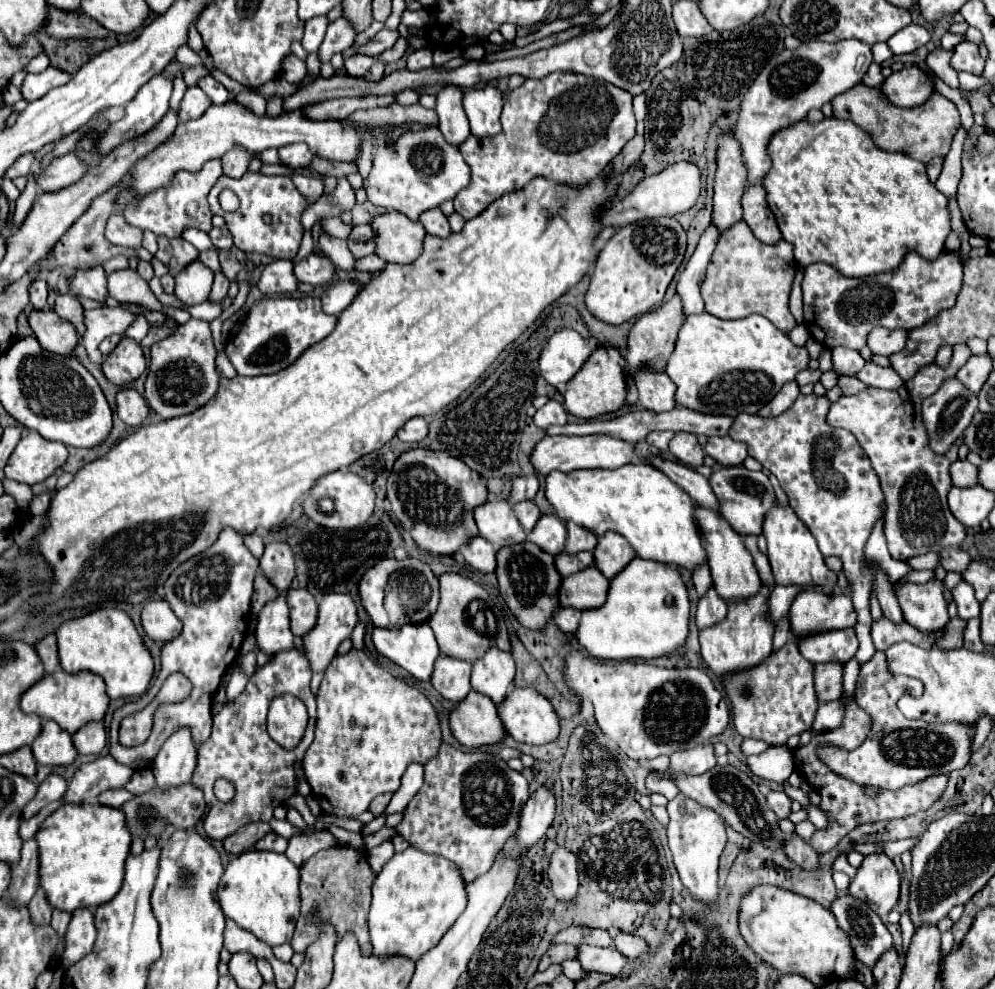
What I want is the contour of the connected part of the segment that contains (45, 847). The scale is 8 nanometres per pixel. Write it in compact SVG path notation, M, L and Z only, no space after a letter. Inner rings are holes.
M63 805L53 815L49 815L39 831L37 831L37 843L39 843L39 885L45 889L47 899L53 907L59 907L63 911L73 913L79 907L95 909L107 901L111 901L117 891L121 889L123 877L125 877L125 859L131 851L131 835L125 827L125 815L121 815L121 809L107 807L107 805Z

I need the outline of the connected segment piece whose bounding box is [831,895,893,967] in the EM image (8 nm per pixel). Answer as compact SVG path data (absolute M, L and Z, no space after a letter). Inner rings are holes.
M843 895L831 905L831 911L839 927L849 935L855 957L865 967L873 967L873 963L893 947L891 933L867 903Z

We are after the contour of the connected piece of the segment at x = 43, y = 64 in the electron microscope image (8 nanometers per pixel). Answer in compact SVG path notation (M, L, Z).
M41 53L32 58L30 62L23 68L26 73L40 73L50 65L50 60L45 53Z

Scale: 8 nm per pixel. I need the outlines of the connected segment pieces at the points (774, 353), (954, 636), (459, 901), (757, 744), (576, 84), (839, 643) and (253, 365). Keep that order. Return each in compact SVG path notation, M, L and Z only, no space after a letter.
M709 313L689 315L679 329L675 351L665 373L677 385L677 403L701 413L731 415L757 413L785 383L809 367L807 347L791 343L789 335L777 331L769 319L749 315L737 321L723 321Z
M959 617L951 619L949 625L947 625L947 633L941 637L937 647L941 647L941 649L959 649L959 647L963 647L963 627L965 627L963 619L959 619Z
M407 847L403 853L395 853L373 881L373 899L369 909L369 937L373 945L373 955L377 955L379 959L385 959L389 955L405 955L407 959L417 961L423 953L427 953L441 941L447 929L463 913L465 905L465 881L455 863L445 861L439 855L423 853L415 847Z
M745 739L745 741L741 743L741 751L743 751L745 755L757 755L757 753L767 751L767 749L769 749L769 743L761 743L761 741L757 741L757 739Z
M557 71L557 73L551 73L551 75L543 77L543 79L527 79L519 89L511 91L511 95L509 95L509 99L507 99L507 103L505 103L505 107L503 107L503 113L501 113L501 125L503 125L503 129L501 129L501 133L495 135L495 137L485 137L485 139L479 139L479 137L473 137L473 135L471 135L471 137L459 147L459 151L461 151L463 159L465 159L465 163L471 167L471 183L469 183L469 187L465 187L463 191L459 191L459 195L453 199L455 211L457 211L463 219L469 221L469 219L477 217L483 209L487 209L487 205L491 205L491 203L493 203L495 199L499 199L503 193L509 193L509 191L515 191L515 189L521 189L523 185L527 185L535 175L549 177L549 179L553 179L553 181L557 181L557 183L577 183L577 185L585 185L589 179L595 179L595 177L611 163L611 159L627 145L627 141L635 135L635 115L633 115L633 105L631 105L631 101L633 101L633 95L631 95L631 93L627 93L627 91L623 91L623 89L619 89L619 87L615 87L615 85L611 85L611 83L607 83L607 81L603 81L603 79L585 77L585 75L579 75L579 73L563 73L563 71Z
M855 629L827 631L821 635L811 635L809 639L801 639L799 651L811 663L841 663L845 665L857 653L857 637Z
M265 297L255 301L239 331L227 341L225 353L233 363L237 375L269 375L289 367L307 347L319 343L333 333L337 317L325 315L321 311L321 301L317 297L289 299L289 297Z

